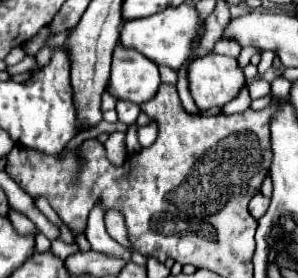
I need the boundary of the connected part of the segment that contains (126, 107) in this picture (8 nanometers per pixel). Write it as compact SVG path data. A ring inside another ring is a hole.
M122 100L116 104L116 112L118 112L118 120L124 124L134 124L138 114L140 114L140 106L128 100Z

